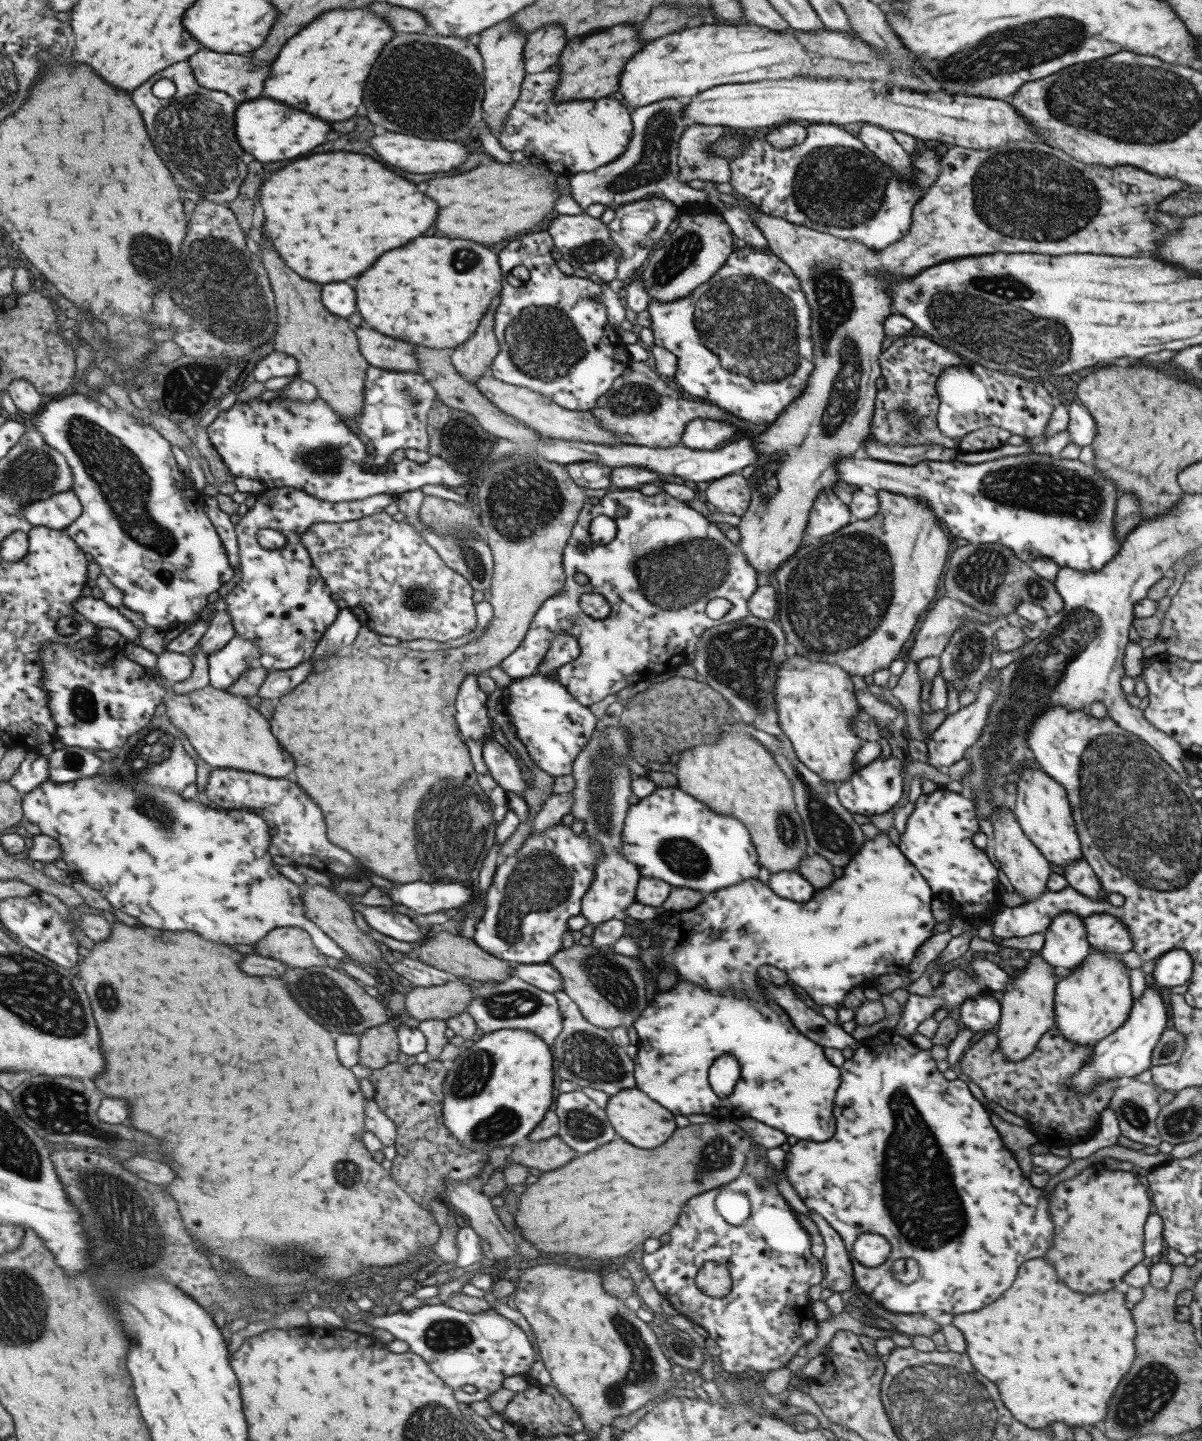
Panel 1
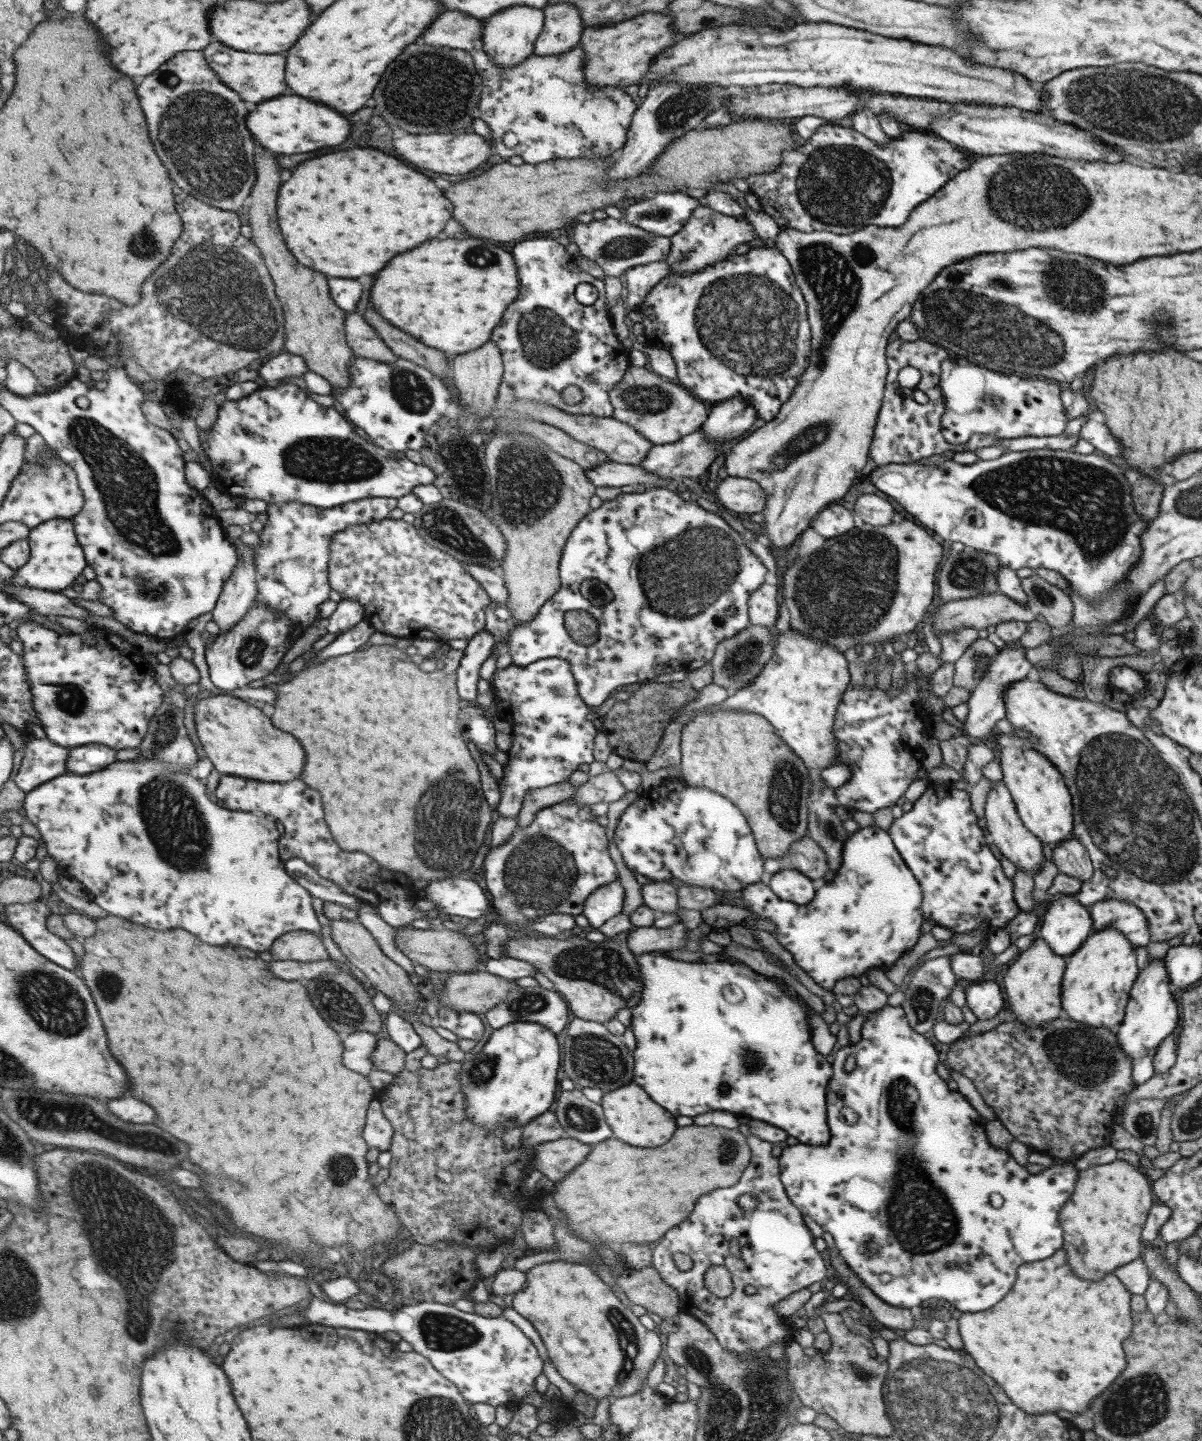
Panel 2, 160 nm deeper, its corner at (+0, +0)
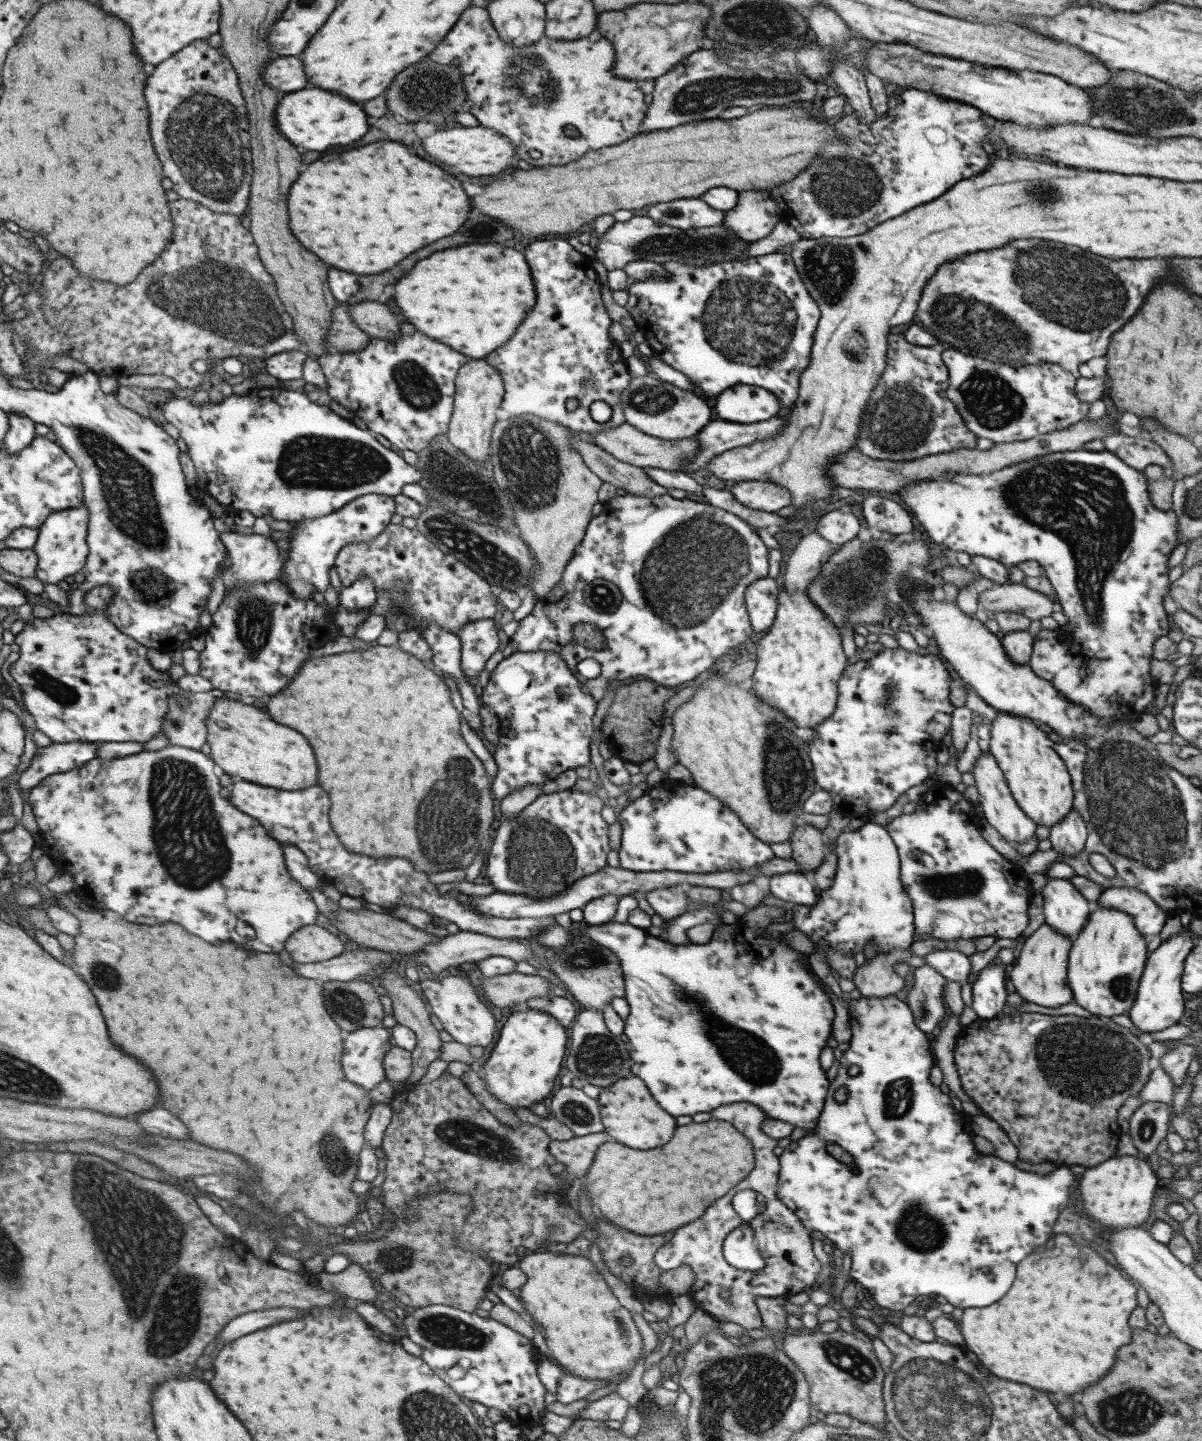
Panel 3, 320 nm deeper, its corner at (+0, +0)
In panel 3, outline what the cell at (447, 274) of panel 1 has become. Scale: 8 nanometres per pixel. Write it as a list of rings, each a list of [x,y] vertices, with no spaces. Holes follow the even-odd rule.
[[[467,244],[435,252],[419,260],[395,284],[393,290],[395,304],[399,306],[403,318],[407,318],[417,331],[423,332],[433,340],[439,340],[441,344],[469,359],[484,358],[501,344],[505,344],[535,304],[533,280],[521,252],[513,248],[499,248],[499,244]]]

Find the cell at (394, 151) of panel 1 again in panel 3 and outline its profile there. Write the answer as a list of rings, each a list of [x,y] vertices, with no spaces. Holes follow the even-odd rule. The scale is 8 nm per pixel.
[[[483,126],[453,128],[453,130],[439,130],[433,136],[423,138],[423,148],[425,152],[437,162],[455,168],[461,174],[467,176],[489,176],[489,174],[499,174],[507,168],[511,168],[513,160],[518,160],[515,156],[514,146],[505,136],[499,135],[495,130],[484,128]]]

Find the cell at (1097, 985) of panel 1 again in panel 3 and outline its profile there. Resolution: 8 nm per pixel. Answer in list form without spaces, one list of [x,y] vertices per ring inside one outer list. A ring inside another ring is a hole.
[[[1093,905],[1091,912],[1087,915],[1086,922],[1083,923],[1080,931],[1071,941],[1066,981],[1068,988],[1072,990],[1075,1004],[1083,1007],[1087,1012],[1107,1020],[1116,1014],[1125,1014],[1134,1001],[1138,982],[1148,957],[1147,938],[1140,935],[1140,932],[1135,928],[1132,916],[1111,907]]]

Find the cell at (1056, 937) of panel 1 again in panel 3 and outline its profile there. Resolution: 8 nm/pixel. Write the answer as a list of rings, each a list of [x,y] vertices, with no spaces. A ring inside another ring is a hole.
[[[1047,877],[1039,891],[1043,899],[1044,922],[1057,934],[1070,940],[1075,938],[1091,912],[1091,902],[1085,900],[1069,880],[1062,878]]]

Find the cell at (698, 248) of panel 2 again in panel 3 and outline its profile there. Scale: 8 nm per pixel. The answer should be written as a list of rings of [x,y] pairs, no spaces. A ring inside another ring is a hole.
[[[738,191],[733,208],[725,211],[719,226],[725,226],[743,242],[765,238],[780,222],[780,208],[767,191]]]

